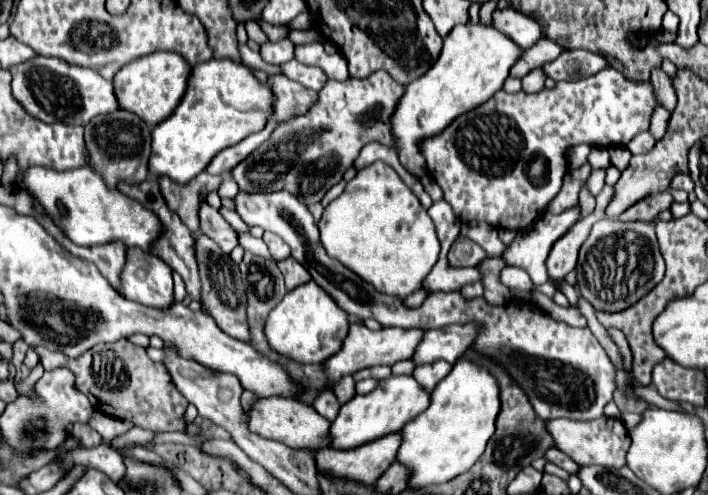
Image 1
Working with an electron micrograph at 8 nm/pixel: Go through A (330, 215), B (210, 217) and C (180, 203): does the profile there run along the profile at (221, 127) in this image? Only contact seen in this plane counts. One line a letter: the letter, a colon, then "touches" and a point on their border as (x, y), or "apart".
A: apart
B: apart
C: touches (177, 182)

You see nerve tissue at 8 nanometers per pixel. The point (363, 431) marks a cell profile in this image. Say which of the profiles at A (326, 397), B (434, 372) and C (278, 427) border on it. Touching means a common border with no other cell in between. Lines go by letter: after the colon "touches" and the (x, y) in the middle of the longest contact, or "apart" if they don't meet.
A: touches (337, 413)
B: touches (419, 384)
C: touches (329, 435)

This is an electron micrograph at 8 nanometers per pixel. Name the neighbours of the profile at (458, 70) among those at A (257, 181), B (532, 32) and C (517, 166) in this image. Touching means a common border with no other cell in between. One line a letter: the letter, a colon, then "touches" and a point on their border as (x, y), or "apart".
A: touches (391, 115)
B: touches (507, 36)
C: touches (447, 127)

